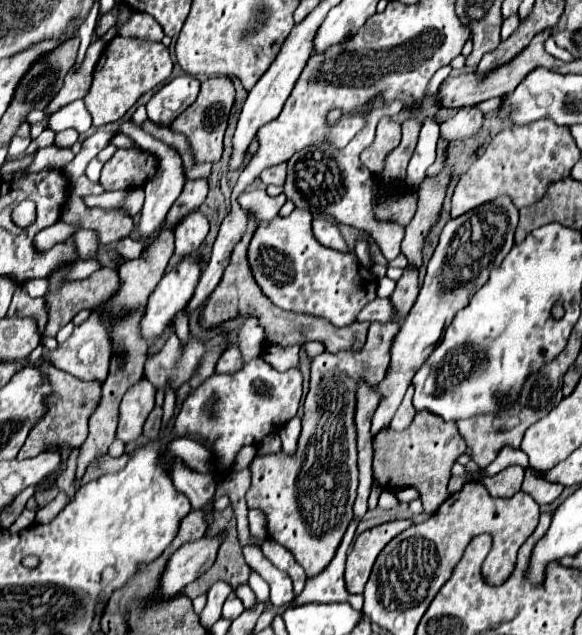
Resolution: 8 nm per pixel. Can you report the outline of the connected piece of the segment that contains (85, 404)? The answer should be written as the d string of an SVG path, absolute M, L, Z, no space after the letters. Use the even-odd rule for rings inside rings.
M48 360L42 362L38 370L46 376L48 384L52 386L52 394L44 398L46 414L30 430L24 446L20 448L20 452L16 456L18 460L32 458L34 454L40 454L46 446L68 446L68 448L80 446L88 436L88 420L102 400L102 382L98 382L98 380L96 382L82 382L76 376L70 376L68 372L58 370Z

